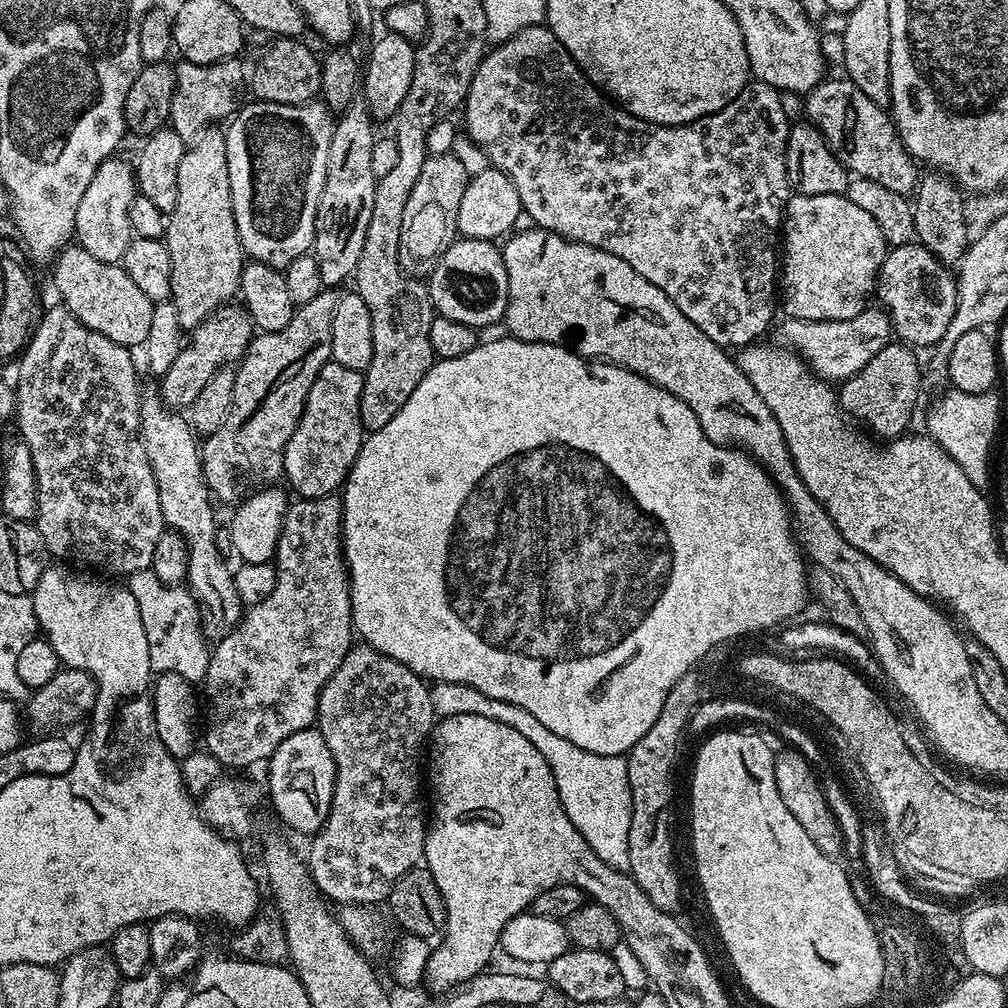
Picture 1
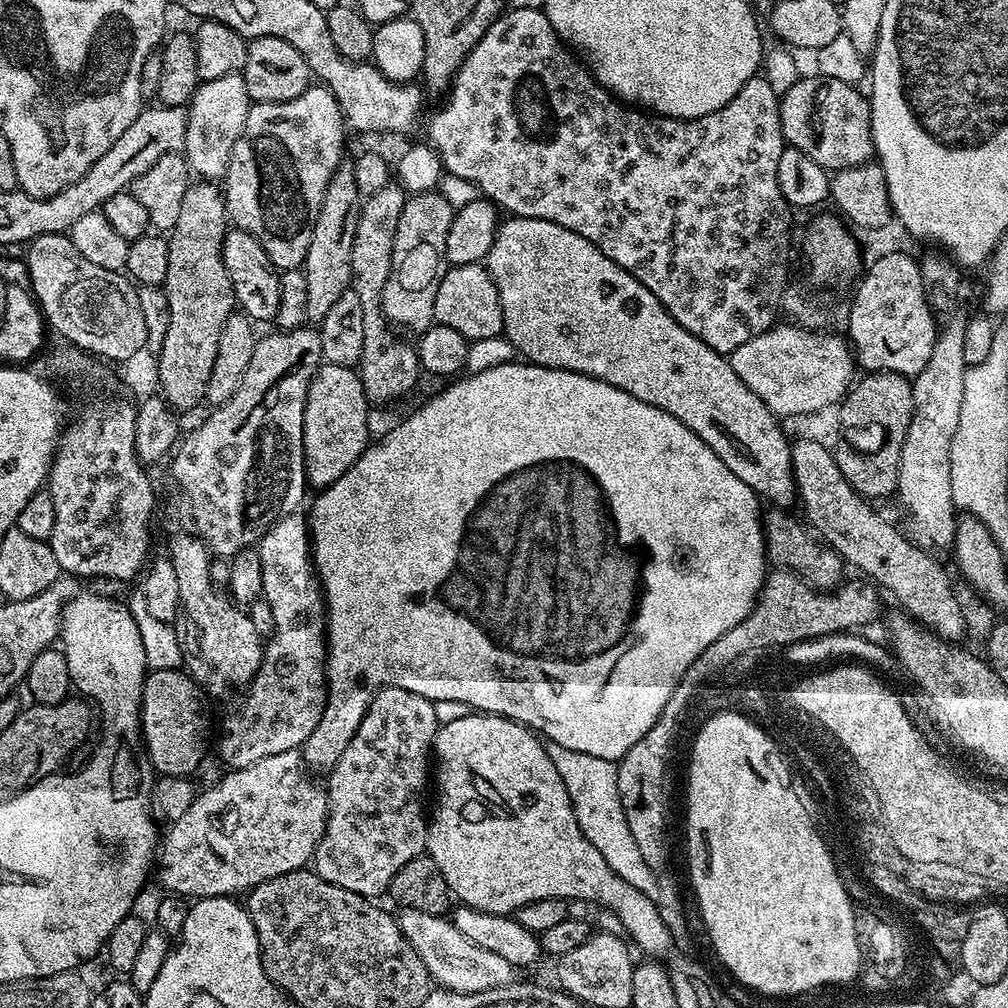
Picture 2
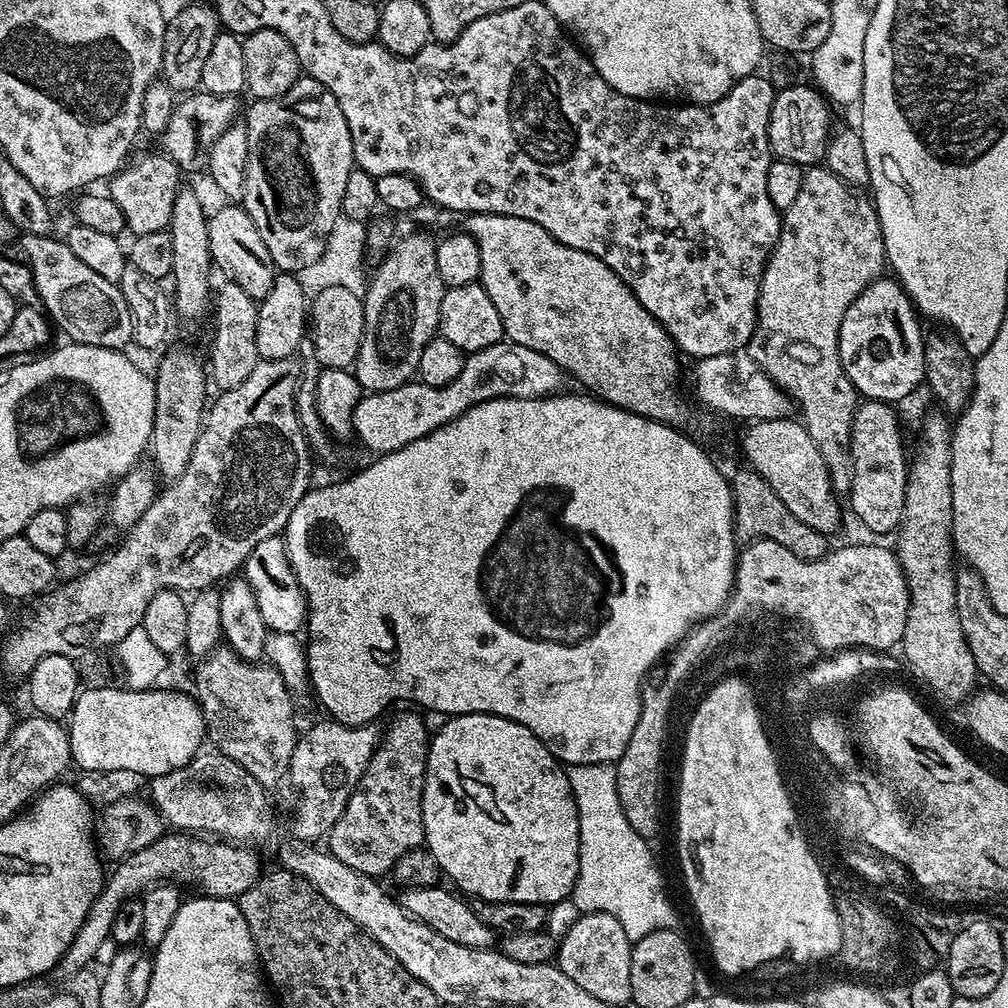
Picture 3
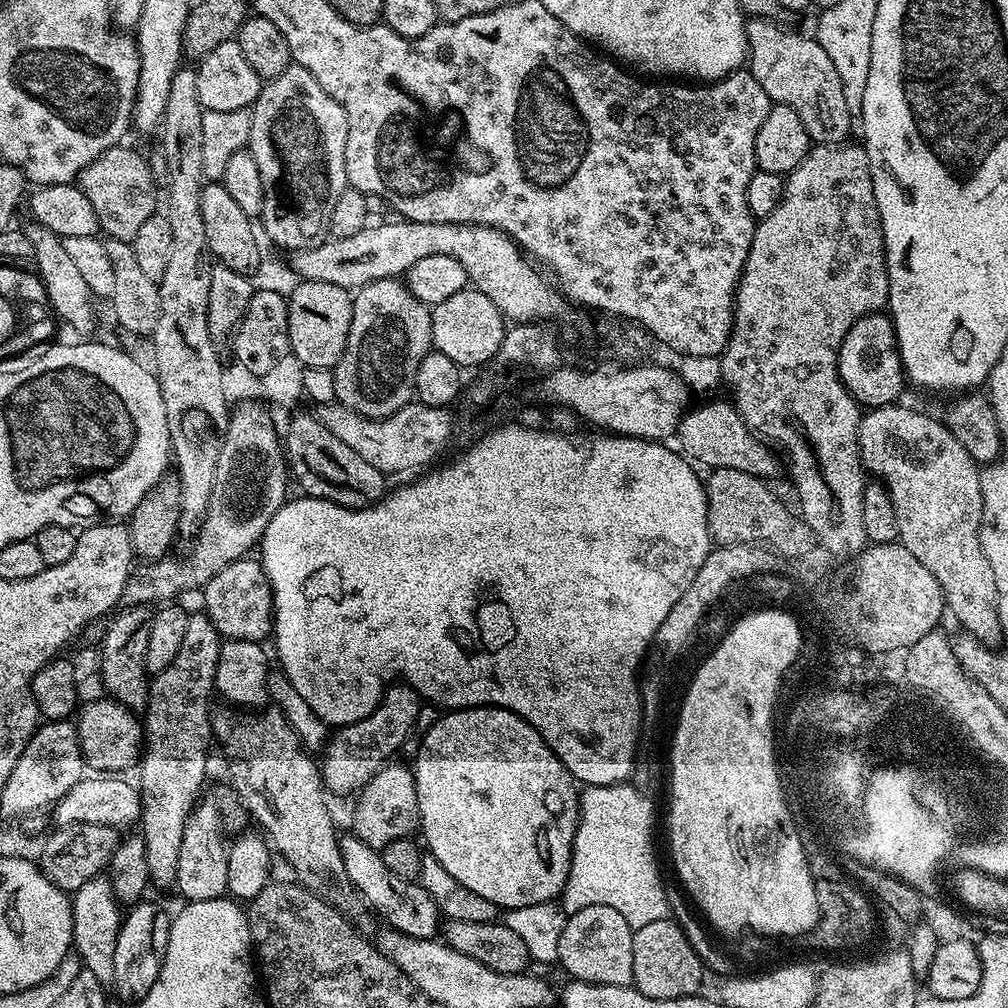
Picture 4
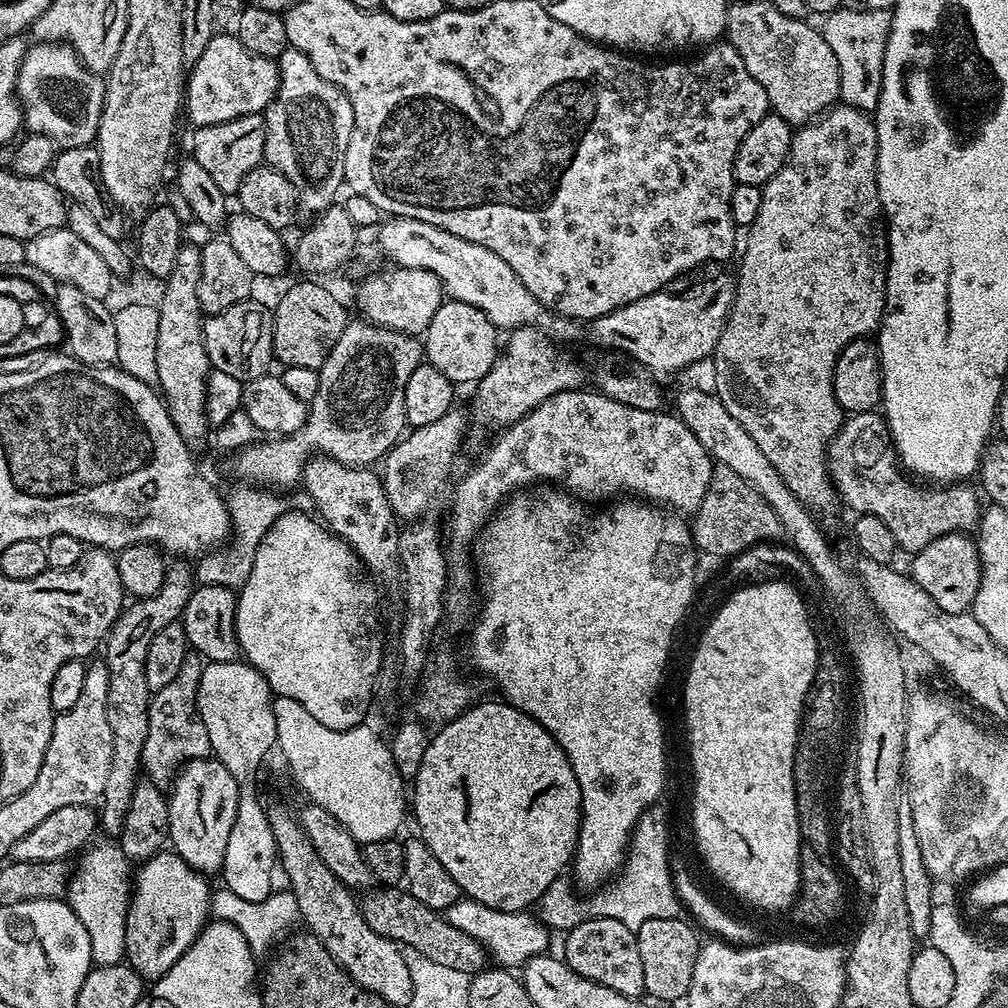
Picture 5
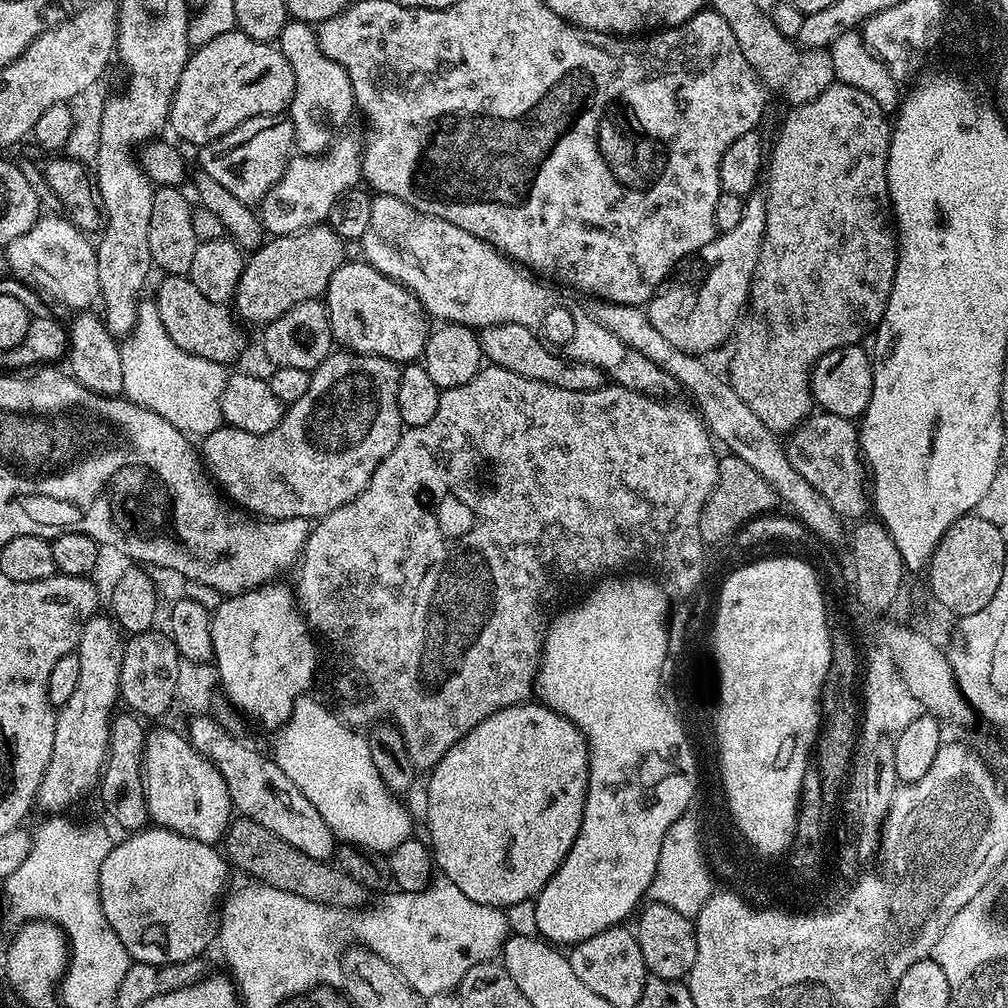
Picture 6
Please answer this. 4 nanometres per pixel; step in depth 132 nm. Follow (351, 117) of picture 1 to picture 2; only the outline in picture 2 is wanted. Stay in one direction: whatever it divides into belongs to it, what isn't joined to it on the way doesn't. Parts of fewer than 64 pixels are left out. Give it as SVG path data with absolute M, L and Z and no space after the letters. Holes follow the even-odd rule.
M341 163L331 176L314 230L311 232L310 246L307 247L302 271L306 278L306 314L308 323L319 325L330 307L334 306L341 294L349 289L352 281L350 255L353 249L354 232L357 230L358 214L362 198L354 183L351 163Z

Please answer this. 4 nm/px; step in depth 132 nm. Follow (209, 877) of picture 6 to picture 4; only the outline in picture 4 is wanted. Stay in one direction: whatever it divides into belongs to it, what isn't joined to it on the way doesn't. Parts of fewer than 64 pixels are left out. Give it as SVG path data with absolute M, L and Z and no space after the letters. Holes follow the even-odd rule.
M141 902L127 909L126 915L123 917L120 929L118 930L117 945L114 951L114 968L111 987L116 987L116 992L121 1001L132 1000L139 1002L150 990L150 986L154 986L154 982L158 982L158 974L162 970L162 962L166 958L166 946L170 938L170 926L172 925L169 913L164 913L156 904L148 904L149 902Z

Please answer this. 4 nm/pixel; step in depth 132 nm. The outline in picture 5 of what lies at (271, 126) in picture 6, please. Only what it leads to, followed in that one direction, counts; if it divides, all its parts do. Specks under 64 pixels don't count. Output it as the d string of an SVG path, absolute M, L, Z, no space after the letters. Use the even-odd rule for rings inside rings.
M263 115L243 116L230 122L218 122L193 131L191 159L210 173L210 178L225 194L235 194L242 186L242 178L250 170L261 167L266 146L266 126Z

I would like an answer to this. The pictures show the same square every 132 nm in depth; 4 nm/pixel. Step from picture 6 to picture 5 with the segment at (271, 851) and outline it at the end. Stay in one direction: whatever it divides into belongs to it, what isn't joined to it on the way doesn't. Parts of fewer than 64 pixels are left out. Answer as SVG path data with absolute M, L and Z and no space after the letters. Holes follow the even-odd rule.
M376 886L359 897L362 918L366 918L366 926L370 926L374 934L382 934L382 938L394 940L401 946L414 947L441 966L469 974L484 971L490 957L480 943L470 938L470 934L462 934L462 930L418 902L407 890L400 890L396 886Z

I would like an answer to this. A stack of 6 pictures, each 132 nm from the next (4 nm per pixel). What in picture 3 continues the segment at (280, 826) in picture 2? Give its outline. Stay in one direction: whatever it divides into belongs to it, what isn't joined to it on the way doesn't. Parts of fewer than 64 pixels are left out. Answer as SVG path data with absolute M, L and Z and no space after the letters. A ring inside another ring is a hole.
M331 718L323 719L299 733L288 767L290 781L300 788L300 813L292 820L291 835L305 842L323 841L338 818L342 818L342 810L346 810L346 802L358 786L382 735L375 723L346 726ZM172 830L158 838L158 842L146 846L146 850L138 850L124 857L113 867L116 868L113 872L111 869L104 887L90 906L82 926L78 928L78 934L74 934L74 942L70 942L70 946L56 963L55 979L65 980L85 971L91 965L88 963L103 950L104 943L107 945L111 941L118 910L122 910L126 901L143 897L156 884L197 884L201 893L219 896L221 900L237 898L244 891L250 890L262 876L260 860L251 851L251 847L241 846L236 842L213 842L196 834Z

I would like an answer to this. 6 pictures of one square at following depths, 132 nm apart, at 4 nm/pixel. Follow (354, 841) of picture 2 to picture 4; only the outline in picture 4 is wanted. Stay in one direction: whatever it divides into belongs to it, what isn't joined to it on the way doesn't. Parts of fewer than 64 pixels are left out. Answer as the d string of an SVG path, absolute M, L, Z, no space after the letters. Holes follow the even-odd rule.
M389 762L378 769L355 797L357 800L356 809L352 812L351 835L357 836L362 842L366 842L366 846L377 850L382 850L395 840L411 837L420 822L416 773L409 765L407 768L404 764L396 763Z

